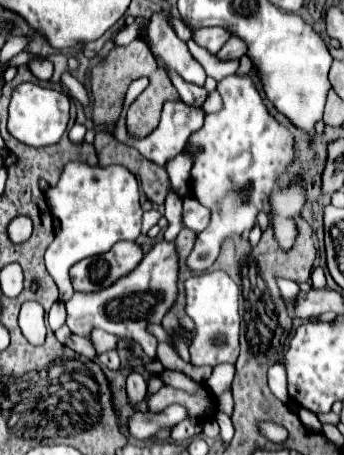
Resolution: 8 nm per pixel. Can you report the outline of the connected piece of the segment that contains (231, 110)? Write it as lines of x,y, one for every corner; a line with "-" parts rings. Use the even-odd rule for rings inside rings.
231,74
227,78
223,78
217,84
217,92
223,98
223,110
217,114
207,114
205,116
205,124
201,130
197,130
191,138
187,148
197,148
203,146
205,152
195,154
195,166
191,170
191,190
195,194
195,198
211,208
211,224
199,234
197,244
193,248
193,252
187,258
187,266
193,270
205,270
209,268
215,258
219,256
219,248
221,242
231,236
231,234
243,234
247,230
253,228
253,224
257,222
257,214
259,210
263,210
263,202
265,198
277,188
279,178
283,176
283,172
295,162
297,158
297,150
295,150
295,138
291,134
291,130
281,124
265,106
255,82
249,76
239,76
239,74

